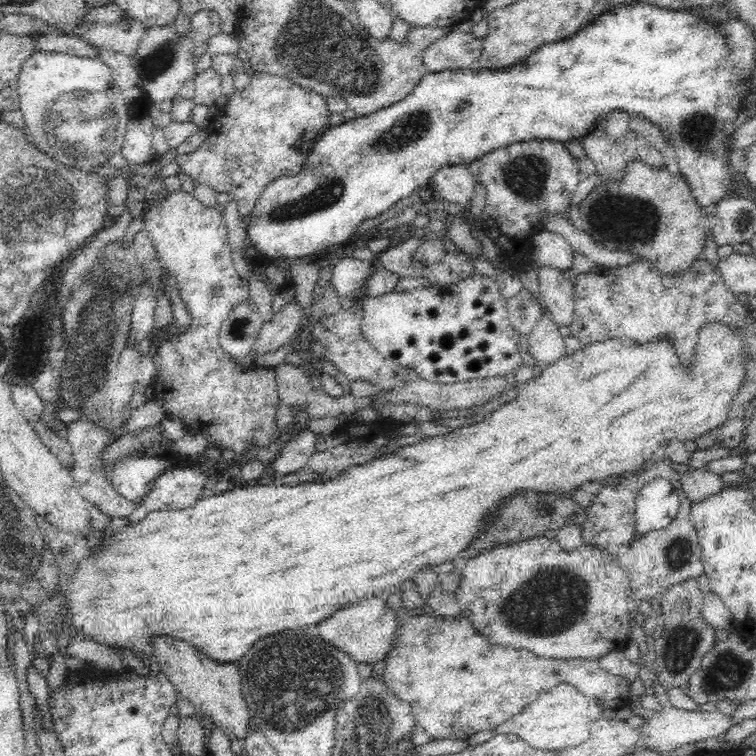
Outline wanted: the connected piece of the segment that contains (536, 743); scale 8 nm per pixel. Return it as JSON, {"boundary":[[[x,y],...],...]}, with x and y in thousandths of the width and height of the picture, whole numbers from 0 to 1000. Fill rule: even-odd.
{"boundary":[[[737,905],[728,913],[714,917],[690,942],[667,954],[659,963],[657,971],[677,971],[693,979],[700,988],[712,992],[734,992],[767,987],[782,974],[782,956],[796,950],[796,935],[788,922],[775,921],[751,905]]]}

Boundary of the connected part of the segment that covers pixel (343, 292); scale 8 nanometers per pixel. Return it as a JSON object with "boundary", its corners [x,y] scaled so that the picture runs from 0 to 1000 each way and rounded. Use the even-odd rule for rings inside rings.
{"boundary":[[[456,340],[450,347],[443,347],[437,378],[444,384],[447,393],[464,394],[468,386],[479,384],[479,378],[492,365],[495,349],[496,344],[479,345],[474,341]]]}

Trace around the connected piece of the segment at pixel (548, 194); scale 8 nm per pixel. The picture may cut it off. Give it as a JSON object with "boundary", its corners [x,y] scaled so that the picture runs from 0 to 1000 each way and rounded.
{"boundary":[[[710,184],[701,185],[698,188],[675,190],[669,194],[656,196],[656,198],[651,198],[651,201],[643,204],[643,206],[639,206],[638,209],[626,213],[619,218],[622,229],[626,230],[628,239],[632,242],[638,242],[638,245],[643,245],[643,271],[640,272],[636,284],[636,290],[639,294],[638,302],[640,303],[642,310],[648,313],[648,316],[651,316],[651,320],[659,324],[659,328],[665,332],[665,337],[669,339],[669,341],[667,341],[667,345],[672,344],[672,351],[675,349],[675,347],[677,347],[677,344],[689,345],[685,354],[690,356],[696,351],[694,344],[701,340],[705,323],[705,312],[708,310],[712,310],[714,306],[721,304],[718,286],[726,283],[743,284],[746,278],[751,272],[754,272],[754,265],[757,265],[757,259],[759,259],[759,254],[762,254],[769,235],[766,235],[765,231],[765,228],[767,226],[765,214],[763,212],[759,212],[758,205],[754,204],[750,192],[751,190],[749,189],[741,189],[737,187]]]}

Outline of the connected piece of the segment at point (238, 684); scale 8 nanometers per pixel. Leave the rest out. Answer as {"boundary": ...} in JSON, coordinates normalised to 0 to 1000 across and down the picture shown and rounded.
{"boundary":[[[206,844],[204,857],[214,892],[222,896],[241,923],[258,930],[276,951],[291,958],[306,981],[323,980],[329,974],[335,952],[321,919],[323,902],[312,876],[286,877],[249,849],[235,849],[228,844]]]}

